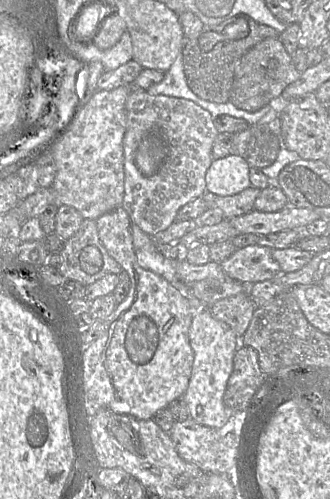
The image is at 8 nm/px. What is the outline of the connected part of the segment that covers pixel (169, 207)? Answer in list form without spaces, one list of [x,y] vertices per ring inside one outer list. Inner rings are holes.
[[[133,88],[126,101],[126,130],[123,138],[124,199],[122,207],[133,224],[149,236],[167,229],[178,211],[207,191],[206,172],[213,157],[212,147],[218,131],[212,115],[191,100],[165,95],[150,95]],[[148,136],[159,136],[167,145],[167,156],[159,170],[152,176],[144,176],[135,164],[135,156],[141,142]]]

